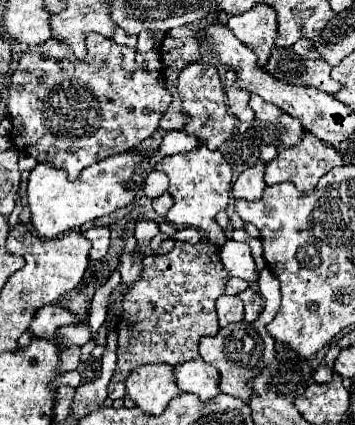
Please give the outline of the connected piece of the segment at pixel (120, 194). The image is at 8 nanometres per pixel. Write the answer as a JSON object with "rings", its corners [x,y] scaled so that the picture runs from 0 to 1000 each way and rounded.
{"rings":[[[355,355],[332,369],[304,369],[299,379],[242,393],[220,426],[192,426],[186,402],[158,398],[135,384],[113,384],[85,402],[79,416],[79,482],[90,496],[90,529],[113,558],[141,562],[169,548],[186,548],[231,525],[248,525],[270,511],[304,506],[338,487],[355,487],[383,464],[394,435],[406,431],[406,369],[383,355]]]}

